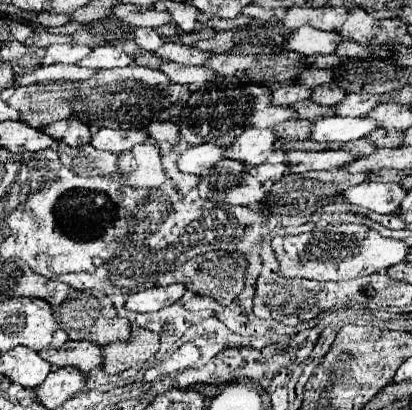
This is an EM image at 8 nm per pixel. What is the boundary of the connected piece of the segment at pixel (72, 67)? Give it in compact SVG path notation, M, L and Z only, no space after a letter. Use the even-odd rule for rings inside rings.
M51 64L51 66L41 66L41 68L37 68L35 72L31 72L31 74L27 74L27 76L17 76L17 86L27 86L27 84L33 84L33 82L57 82L57 80L87 80L87 78L95 76L97 72L101 72L101 70L97 70L97 68L81 68L81 66L77 66L77 64Z

